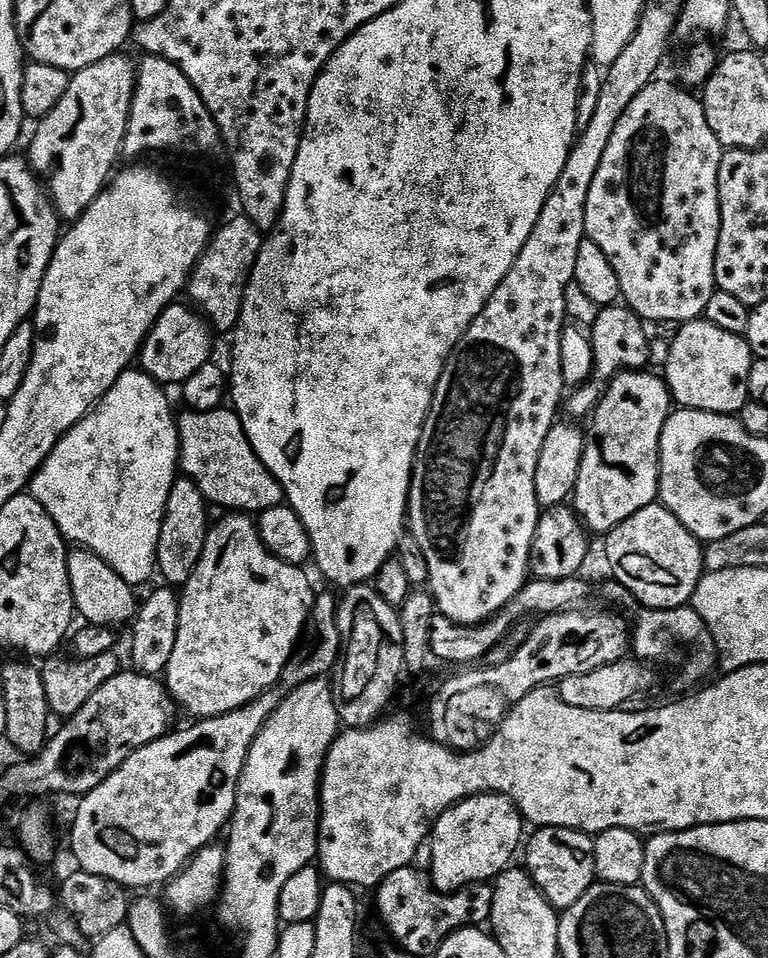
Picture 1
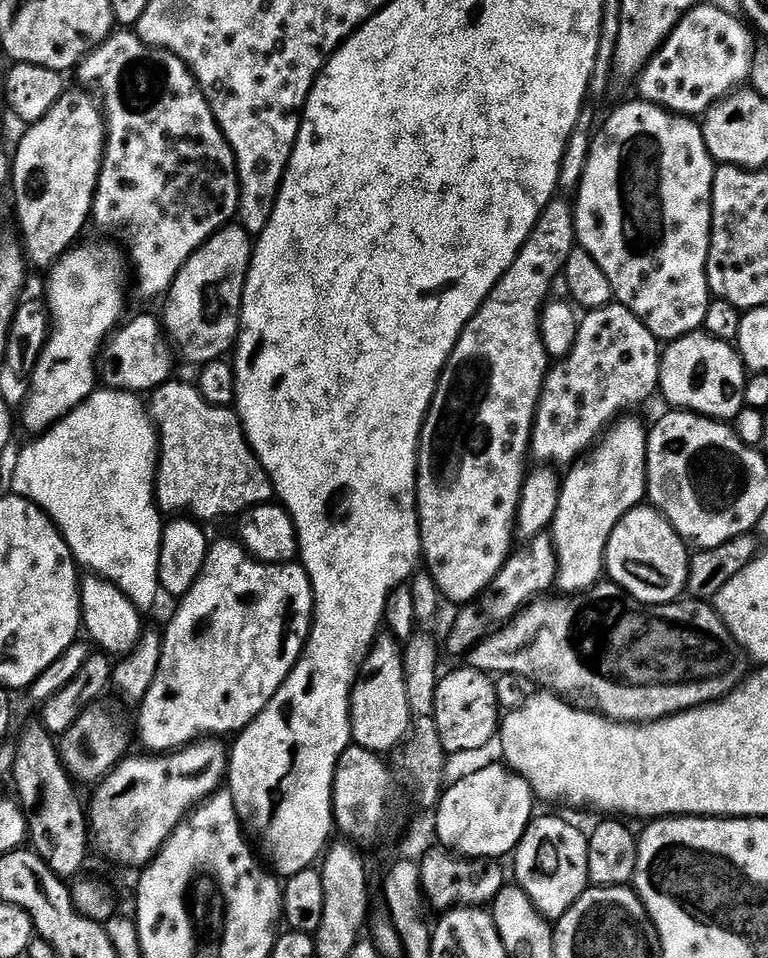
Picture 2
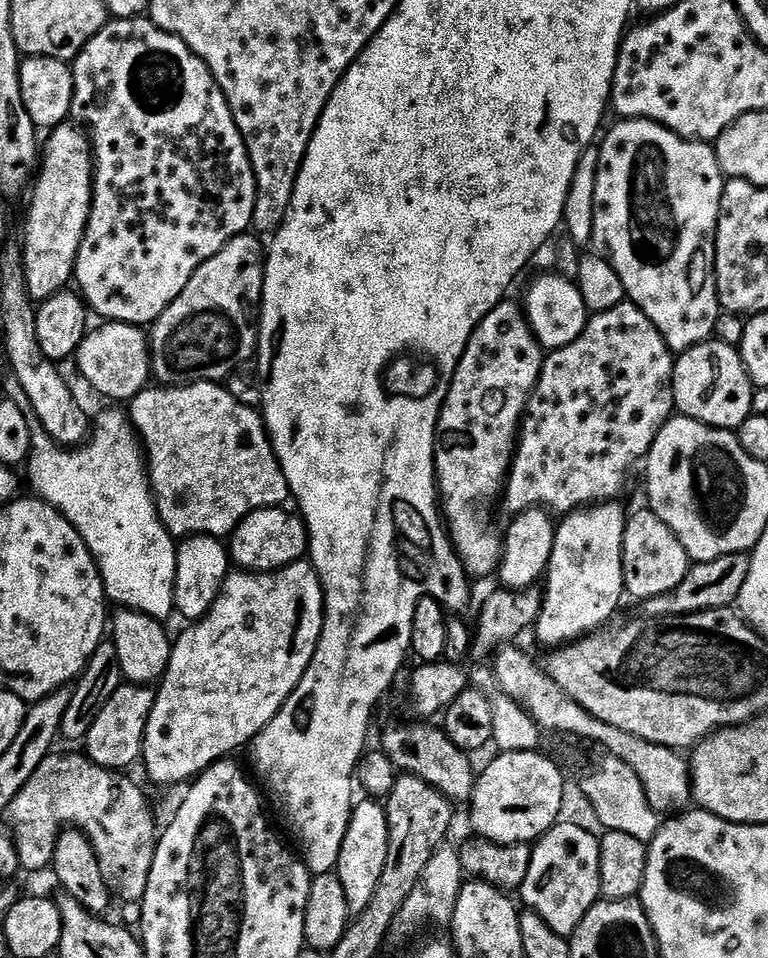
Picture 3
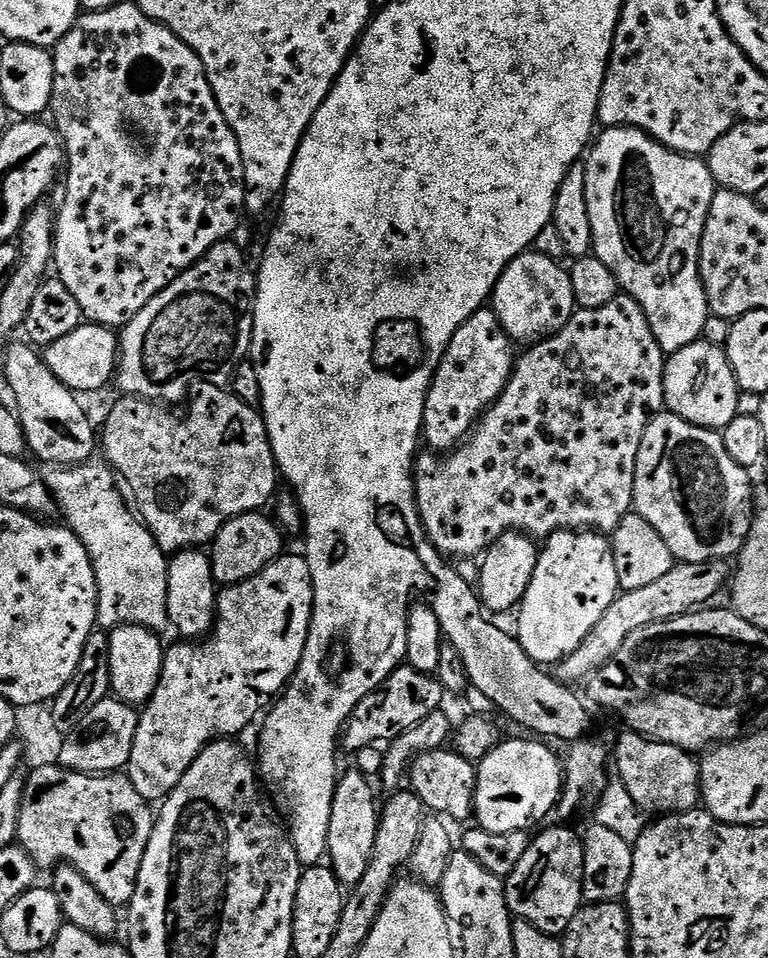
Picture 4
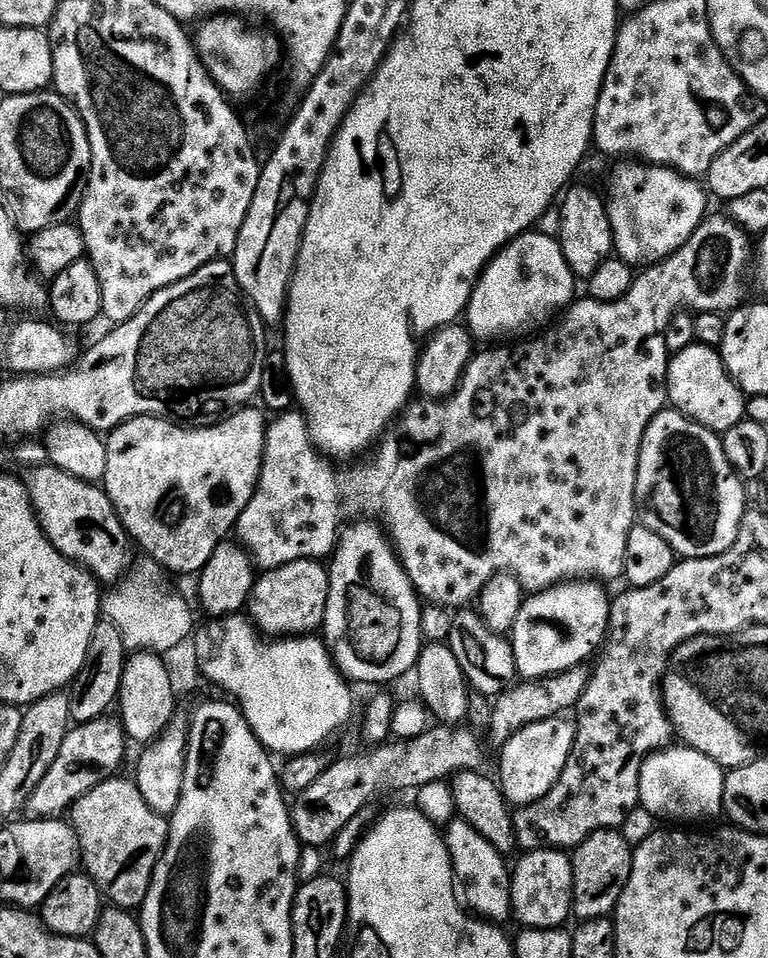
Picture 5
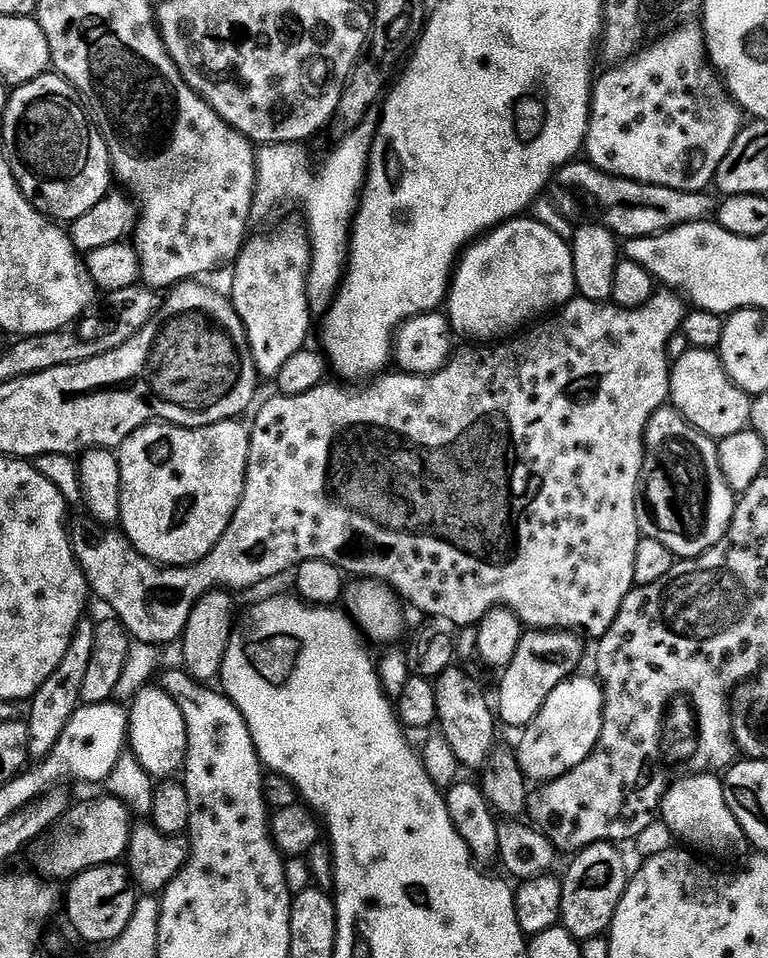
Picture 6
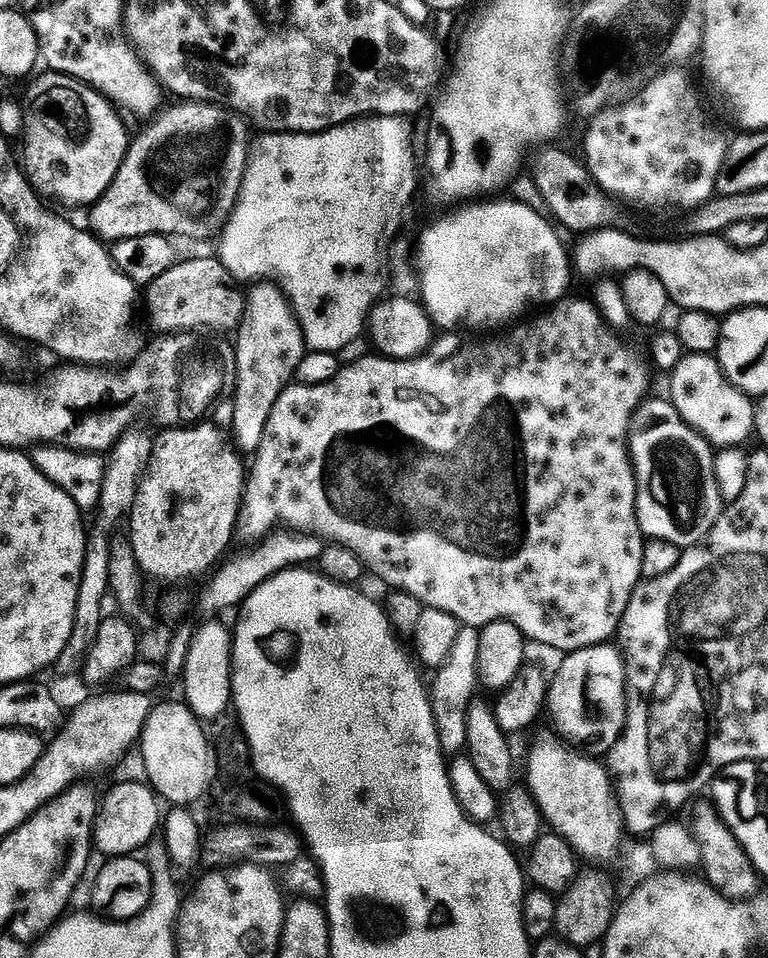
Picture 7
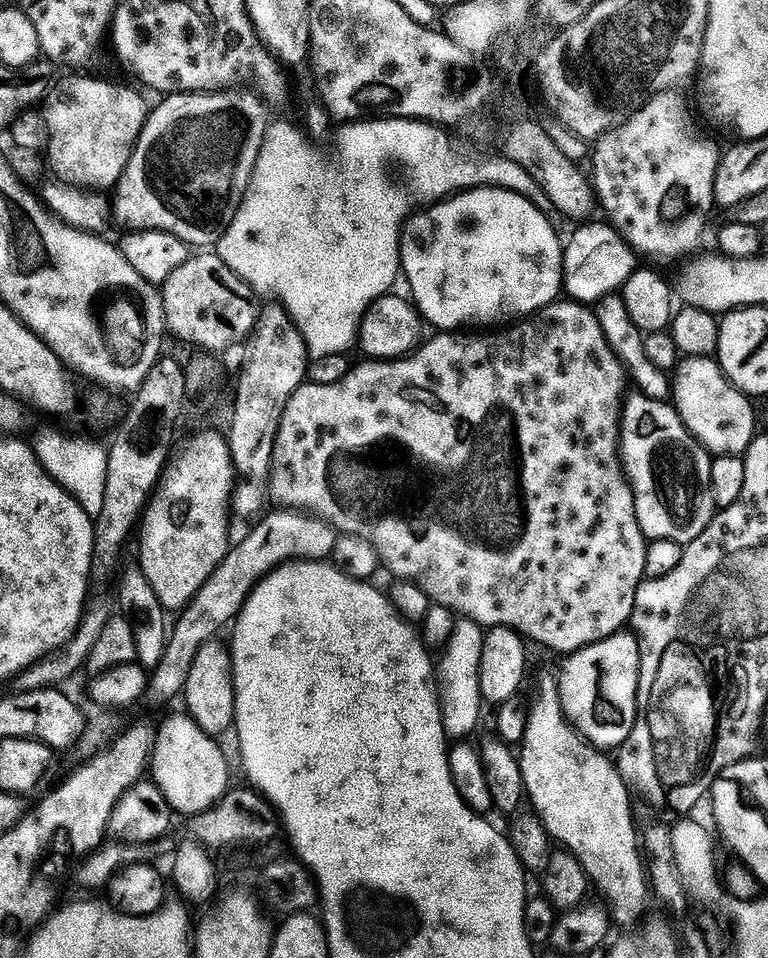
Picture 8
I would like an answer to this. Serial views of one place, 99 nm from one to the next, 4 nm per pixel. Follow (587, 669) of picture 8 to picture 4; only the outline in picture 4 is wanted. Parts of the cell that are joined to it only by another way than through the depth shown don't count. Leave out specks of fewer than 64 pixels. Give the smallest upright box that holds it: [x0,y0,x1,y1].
[476,738,564,835]

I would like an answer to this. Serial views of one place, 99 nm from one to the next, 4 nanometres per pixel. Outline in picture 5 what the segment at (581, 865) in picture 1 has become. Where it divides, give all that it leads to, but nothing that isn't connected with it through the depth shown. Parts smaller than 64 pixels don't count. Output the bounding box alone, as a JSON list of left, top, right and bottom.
[511,846,574,929]

